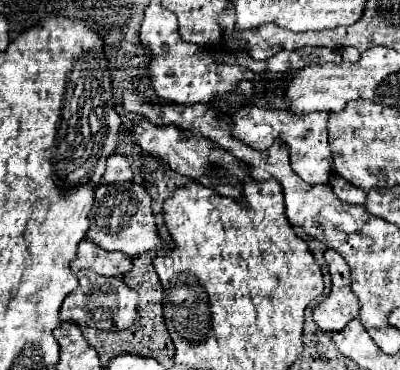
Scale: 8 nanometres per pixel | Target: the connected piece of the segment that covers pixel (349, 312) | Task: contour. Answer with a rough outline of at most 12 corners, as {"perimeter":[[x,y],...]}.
{"perimeter":[[326,249],[332,291],[314,307],[322,331],[342,331],[358,317],[360,303],[350,287],[344,257]]}

